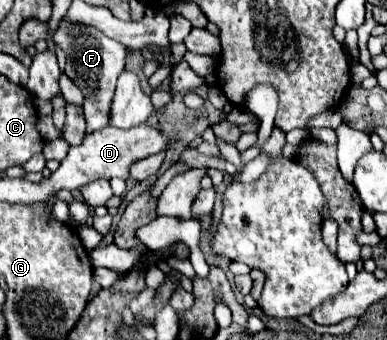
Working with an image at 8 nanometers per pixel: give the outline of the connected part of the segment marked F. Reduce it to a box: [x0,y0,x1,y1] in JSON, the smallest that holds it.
[54,22,126,134]

